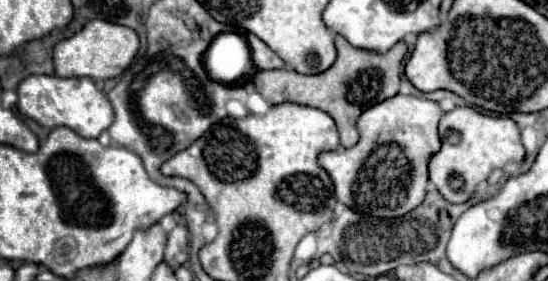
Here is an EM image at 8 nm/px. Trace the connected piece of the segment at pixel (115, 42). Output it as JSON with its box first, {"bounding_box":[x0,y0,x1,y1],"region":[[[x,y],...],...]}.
{"bounding_box":[54,20,138,80],"region":[[[90,20],[78,34],[54,46],[54,68],[60,78],[88,76],[92,80],[110,80],[120,76],[138,52],[138,36],[132,28],[110,24],[104,20]]]}

